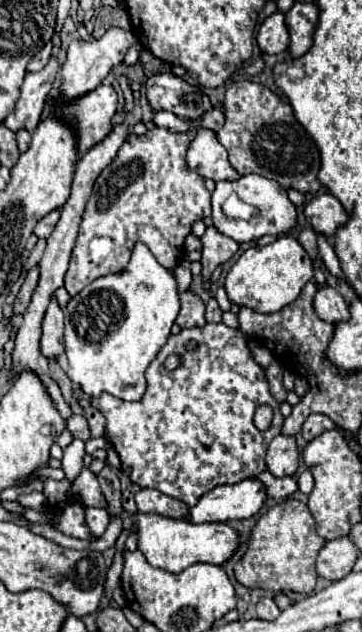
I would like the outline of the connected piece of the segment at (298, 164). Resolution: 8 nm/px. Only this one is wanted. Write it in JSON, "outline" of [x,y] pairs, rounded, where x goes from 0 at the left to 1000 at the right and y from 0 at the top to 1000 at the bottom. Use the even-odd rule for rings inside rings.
{"outline":[[[680,125],[646,128],[624,141],[619,182],[624,195],[602,207],[602,223],[624,233],[630,255],[663,277],[713,274],[768,286],[785,299],[818,299],[829,305],[873,305],[884,299],[873,280],[884,267],[884,242],[862,217],[818,191],[807,169],[768,150]]]}

